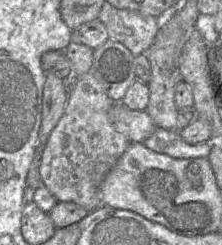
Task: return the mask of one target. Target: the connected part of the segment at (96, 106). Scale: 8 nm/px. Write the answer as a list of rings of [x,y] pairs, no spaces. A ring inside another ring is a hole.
[[[92,69],[84,75],[74,77],[73,81],[68,83],[71,86],[65,111],[40,154],[39,179],[41,185],[47,188],[58,202],[76,203],[90,213],[103,206],[102,183],[131,142],[122,133],[116,131],[108,120],[109,109],[114,103],[121,102],[114,102],[108,97]]]

